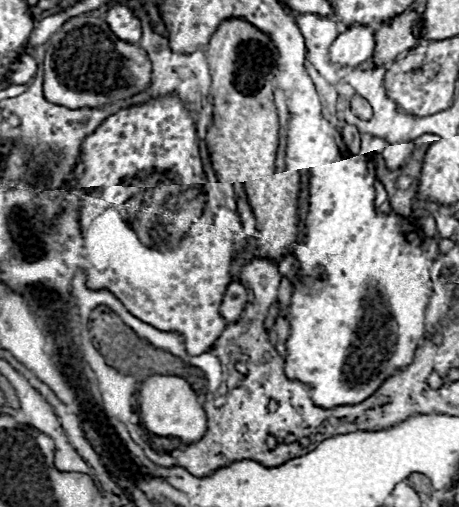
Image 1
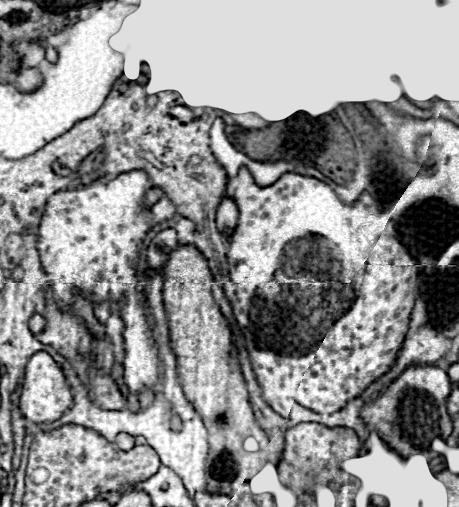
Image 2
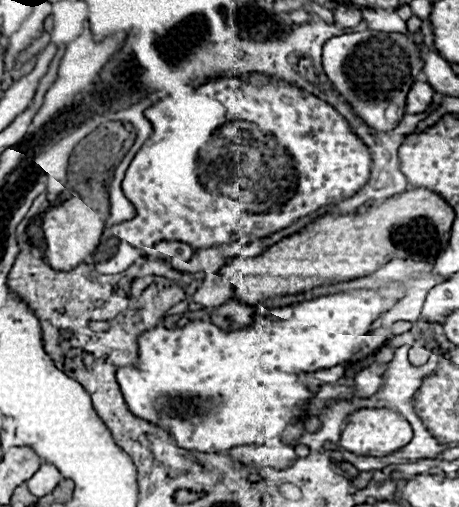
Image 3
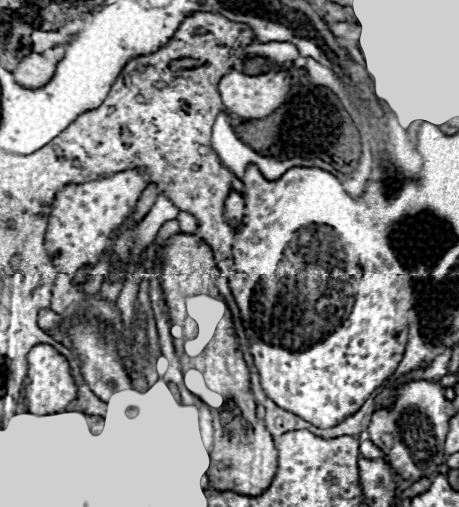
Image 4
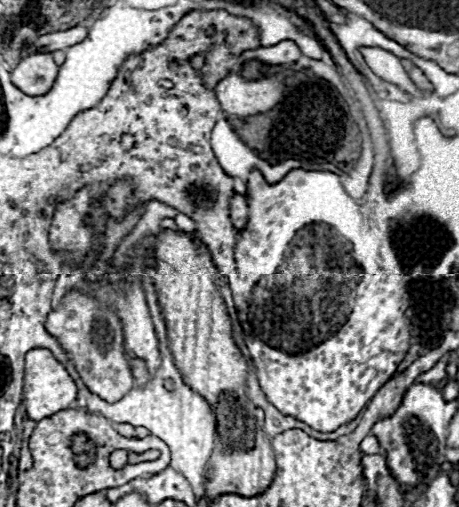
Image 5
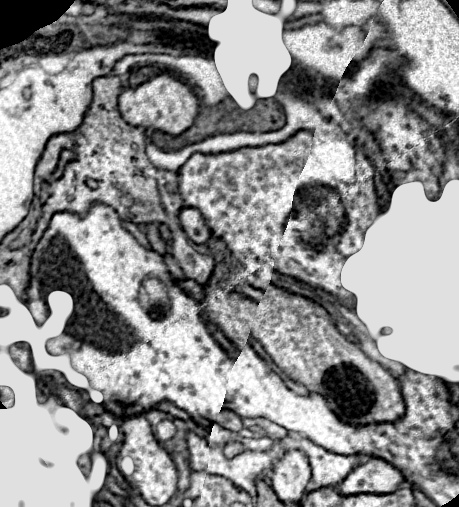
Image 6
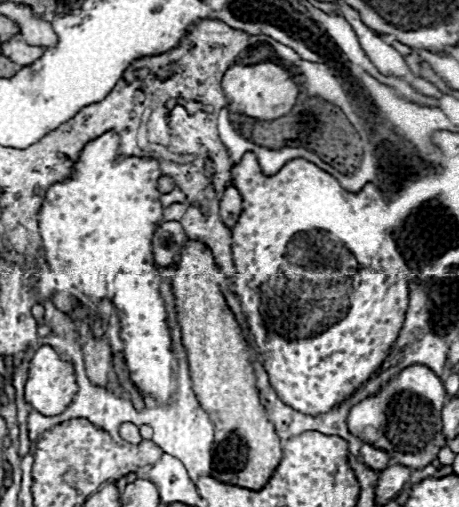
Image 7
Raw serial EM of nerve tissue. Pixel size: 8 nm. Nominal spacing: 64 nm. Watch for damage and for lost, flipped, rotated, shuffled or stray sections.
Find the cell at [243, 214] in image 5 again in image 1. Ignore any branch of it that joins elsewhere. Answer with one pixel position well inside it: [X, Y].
[234, 301]

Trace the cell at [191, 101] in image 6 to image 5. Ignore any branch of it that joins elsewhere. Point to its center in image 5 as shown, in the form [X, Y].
[239, 98]

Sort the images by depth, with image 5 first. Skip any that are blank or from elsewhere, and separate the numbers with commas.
5, 4, 2, 7, 3, 1, 6

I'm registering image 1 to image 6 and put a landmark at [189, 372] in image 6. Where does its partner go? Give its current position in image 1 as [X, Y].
[345, 207]

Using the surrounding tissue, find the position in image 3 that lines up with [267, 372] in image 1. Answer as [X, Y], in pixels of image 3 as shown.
[130, 313]

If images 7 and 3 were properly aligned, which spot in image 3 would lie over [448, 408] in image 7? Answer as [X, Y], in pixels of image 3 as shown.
[366, 25]

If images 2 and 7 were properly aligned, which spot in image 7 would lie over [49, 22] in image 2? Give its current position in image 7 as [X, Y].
[54, 13]

